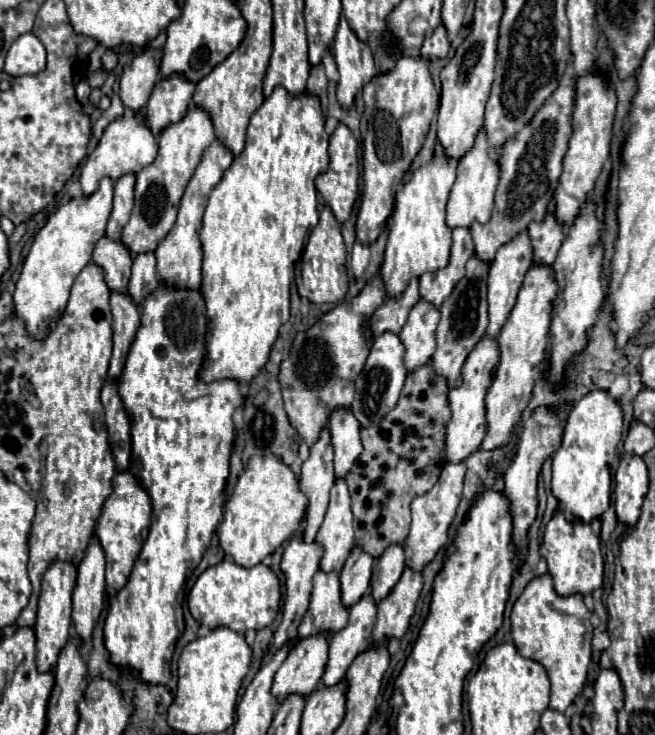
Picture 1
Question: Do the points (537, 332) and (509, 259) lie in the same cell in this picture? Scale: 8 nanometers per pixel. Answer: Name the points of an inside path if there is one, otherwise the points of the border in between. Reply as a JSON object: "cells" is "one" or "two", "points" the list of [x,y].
{"cells":"two","points":[[497,337],[502,326],[506,323],[507,317],[510,316],[511,309],[514,308],[524,276],[533,263]]}

